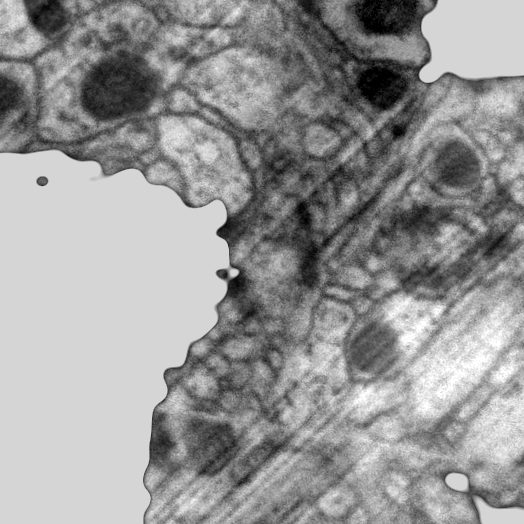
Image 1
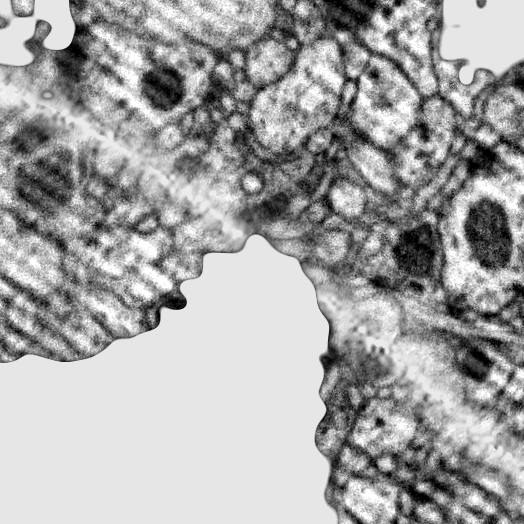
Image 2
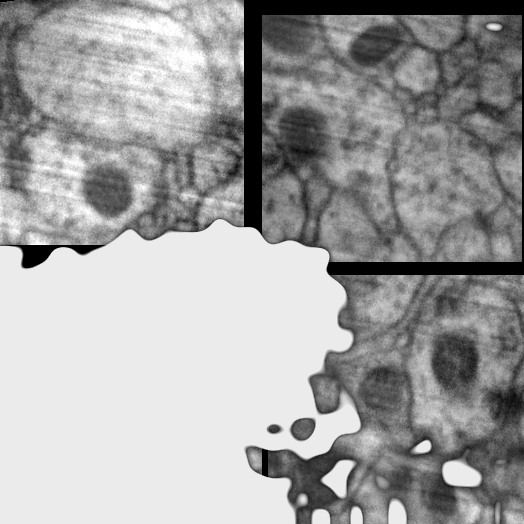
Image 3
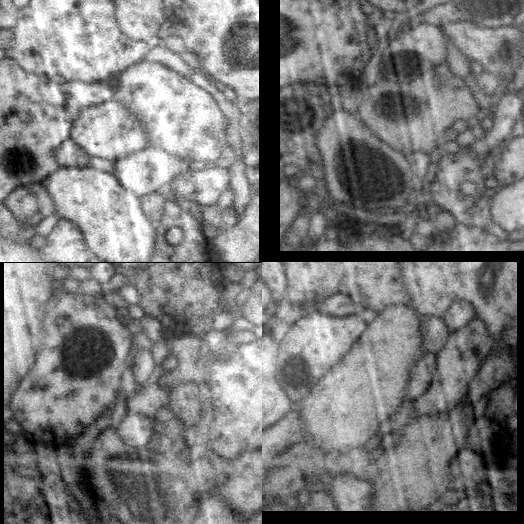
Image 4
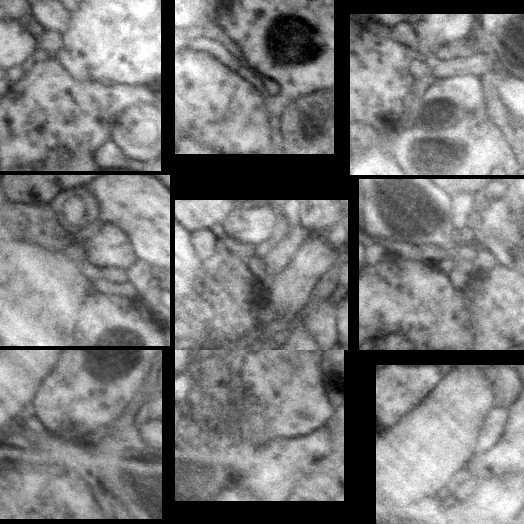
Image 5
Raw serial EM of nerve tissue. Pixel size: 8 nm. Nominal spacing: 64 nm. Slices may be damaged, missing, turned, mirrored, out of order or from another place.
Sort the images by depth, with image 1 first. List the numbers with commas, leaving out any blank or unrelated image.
1, 2, 3, 4, 5

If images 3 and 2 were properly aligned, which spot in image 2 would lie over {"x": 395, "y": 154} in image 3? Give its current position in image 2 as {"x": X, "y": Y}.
{"x": 433, "y": 13}

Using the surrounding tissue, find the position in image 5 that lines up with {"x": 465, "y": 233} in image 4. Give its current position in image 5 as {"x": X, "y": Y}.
{"x": 504, "y": 272}

